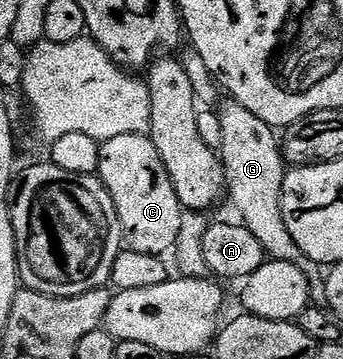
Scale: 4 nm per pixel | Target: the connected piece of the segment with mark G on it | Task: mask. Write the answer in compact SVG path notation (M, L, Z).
M231 100L225 101L225 103L225 106L221 105L218 110L222 124L222 144L218 157L224 168L226 198L232 201L232 206L236 209L237 216L235 215L235 217L258 239L258 244L262 244L265 255L271 261L294 264L298 268L302 268L312 289L312 302L317 306L327 307L325 275L322 273L321 267L317 263L311 262L300 251L298 244L294 244L294 236L290 236L290 228L286 228L286 220L282 220L282 184L286 173L286 163L284 155L280 152L280 138L277 131L273 127L267 126L262 120L258 120L258 116L254 116L254 112L246 112L246 108L242 108L242 104Z

